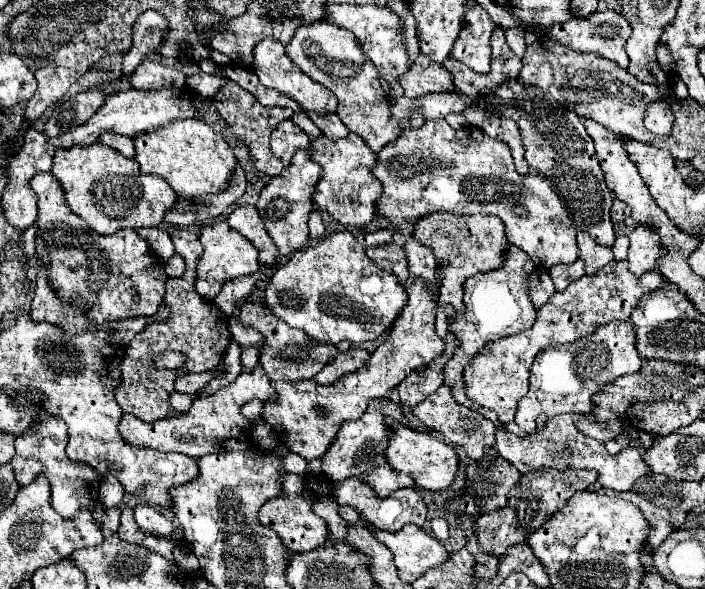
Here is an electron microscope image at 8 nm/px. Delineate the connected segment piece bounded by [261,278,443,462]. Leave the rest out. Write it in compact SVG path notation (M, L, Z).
M413 280L407 290L409 304L403 308L401 316L395 320L389 338L371 352L367 364L359 368L355 374L341 376L337 382L329 386L321 386L313 379L299 382L273 381L272 386L279 400L271 400L271 404L263 404L261 418L273 426L279 441L291 452L303 456L307 462L321 460L331 446L339 426L345 420L359 420L367 410L371 400L381 400L391 394L391 390L415 368L429 364L435 356L443 352L443 340L435 334L435 302L433 294L427 290L425 280Z

